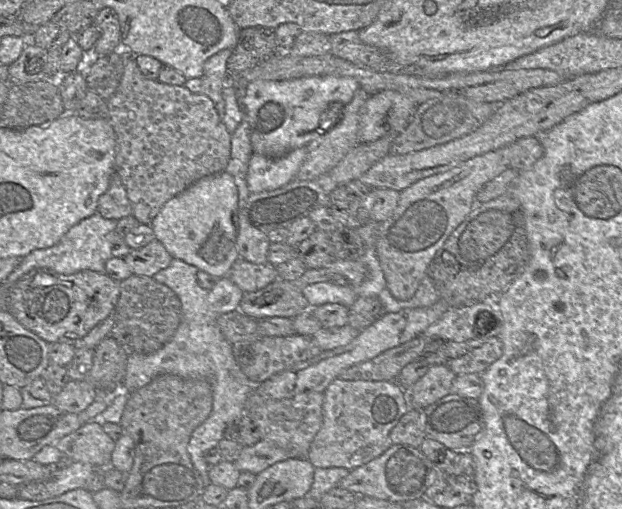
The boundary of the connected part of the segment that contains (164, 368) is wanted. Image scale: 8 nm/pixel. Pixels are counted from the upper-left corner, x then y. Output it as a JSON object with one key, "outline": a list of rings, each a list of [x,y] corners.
{"outline":[[[173,258],[168,267],[158,271],[152,277],[155,281],[172,289],[181,301],[182,320],[173,337],[159,350],[151,354],[139,354],[130,352],[126,363],[126,371],[122,381],[122,390],[118,390],[109,400],[107,408],[101,412],[99,420],[102,422],[112,422],[120,424],[121,416],[127,402],[128,394],[134,390],[148,384],[152,379],[160,374],[173,374],[183,378],[203,378],[209,380],[213,390],[213,408],[209,417],[199,425],[191,434],[187,451],[190,459],[202,477],[205,487],[210,484],[209,466],[205,460],[207,451],[215,448],[224,438],[224,430],[229,423],[246,414],[247,399],[254,387],[248,377],[242,372],[237,364],[233,352],[232,344],[222,335],[216,319],[219,314],[210,309],[208,302],[209,291],[201,288],[197,283],[197,273],[199,269],[184,262],[181,259]]]}

